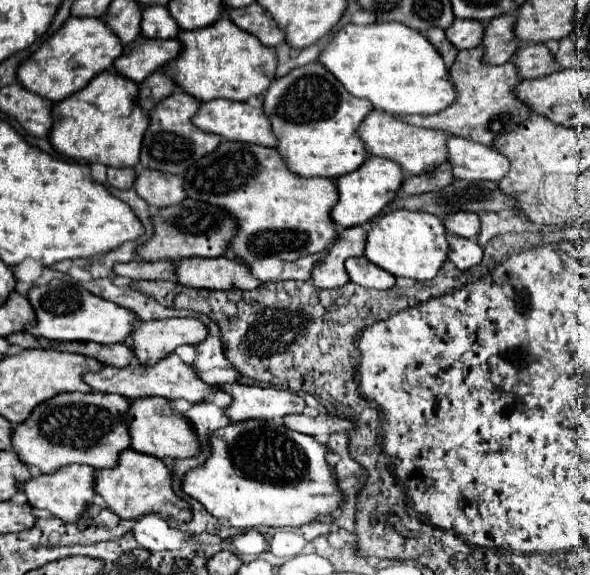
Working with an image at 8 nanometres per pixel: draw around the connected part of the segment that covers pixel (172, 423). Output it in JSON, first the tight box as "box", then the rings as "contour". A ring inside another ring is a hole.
{"box":[128,398,202,458],"contour":[[[140,398],[130,404],[128,412],[128,424],[130,424],[130,436],[132,436],[132,448],[150,454],[156,458],[190,458],[194,454],[200,454],[202,442],[196,438],[192,426],[188,426],[188,418],[174,410],[172,402],[166,398]]]}

